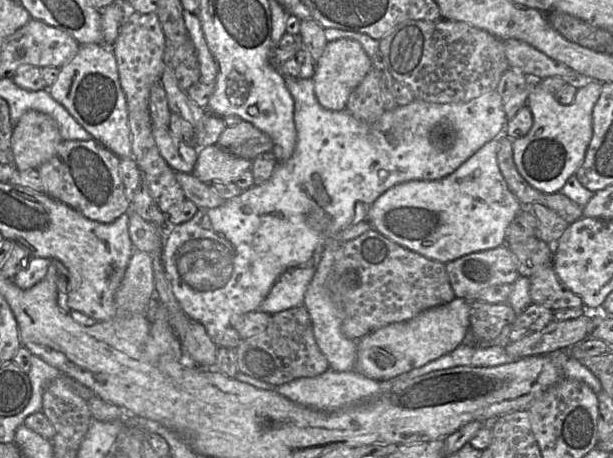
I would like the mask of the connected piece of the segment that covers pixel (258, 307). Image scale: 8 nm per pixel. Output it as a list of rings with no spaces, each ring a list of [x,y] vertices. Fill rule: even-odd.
[[[284,75],[287,89],[294,100],[294,121],[297,130],[297,142],[292,156],[284,163],[278,164],[271,178],[261,185],[255,185],[240,195],[225,200],[224,204],[215,208],[201,208],[187,222],[171,225],[165,238],[162,260],[171,282],[171,288],[179,301],[183,312],[193,321],[199,322],[206,328],[209,336],[216,342],[218,335],[232,325],[235,316],[252,311],[266,312],[271,315],[303,305],[305,292],[317,270],[325,242],[329,237],[337,237],[354,219],[355,206],[358,202],[372,205],[384,192],[397,184],[411,180],[438,180],[453,173],[466,160],[474,155],[483,145],[492,139],[499,138],[505,131],[507,118],[502,98],[497,90],[482,94],[464,103],[438,104],[414,99],[405,106],[398,106],[394,110],[386,110],[382,116],[373,123],[356,119],[346,109],[342,111],[328,110],[318,101],[312,78],[294,78]],[[435,126],[447,126],[452,129],[455,137],[452,145],[447,149],[437,148],[432,140],[431,133]]]

